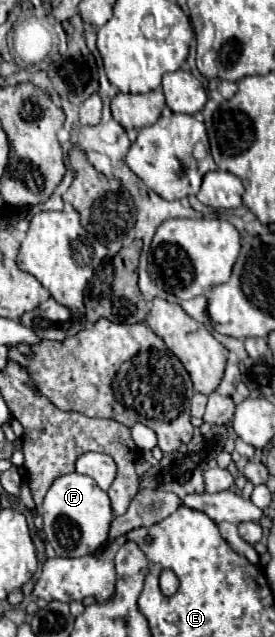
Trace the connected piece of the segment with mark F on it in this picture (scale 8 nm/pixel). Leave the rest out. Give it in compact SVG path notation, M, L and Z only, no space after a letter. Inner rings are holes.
M71 472L53 482L45 500L41 504L43 516L43 530L47 534L49 544L57 552L57 556L85 556L93 554L101 544L105 544L109 536L109 524L113 520L111 500L107 492L103 492L97 482L89 476Z

